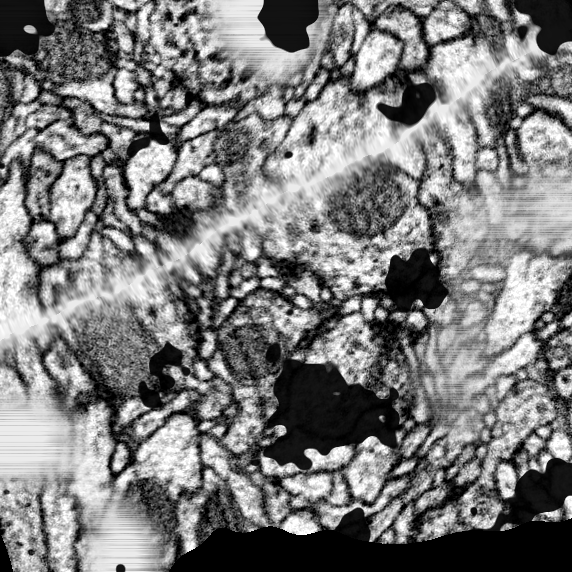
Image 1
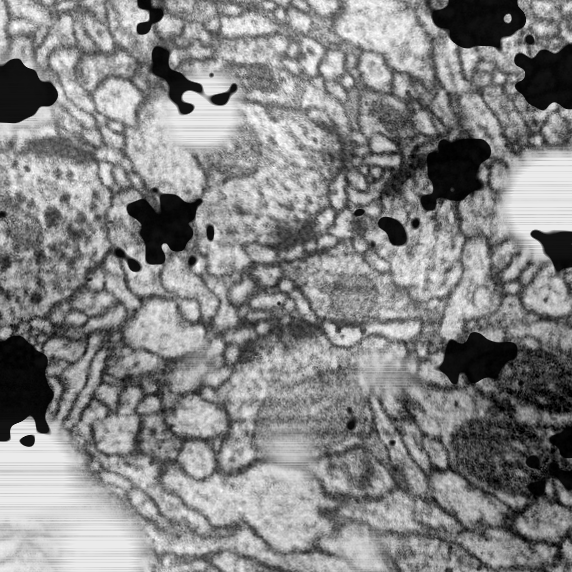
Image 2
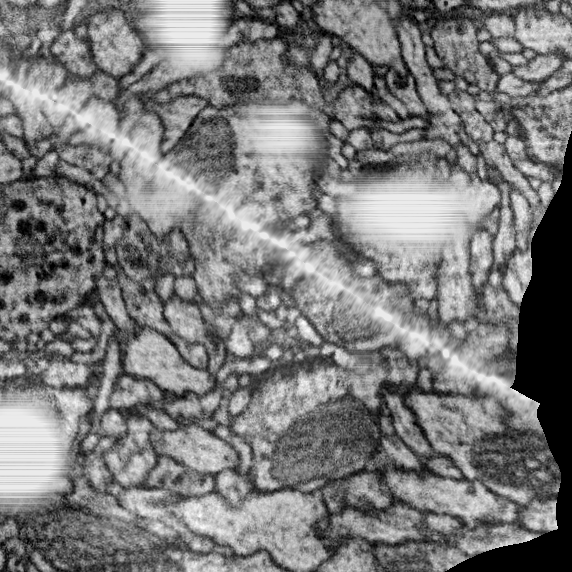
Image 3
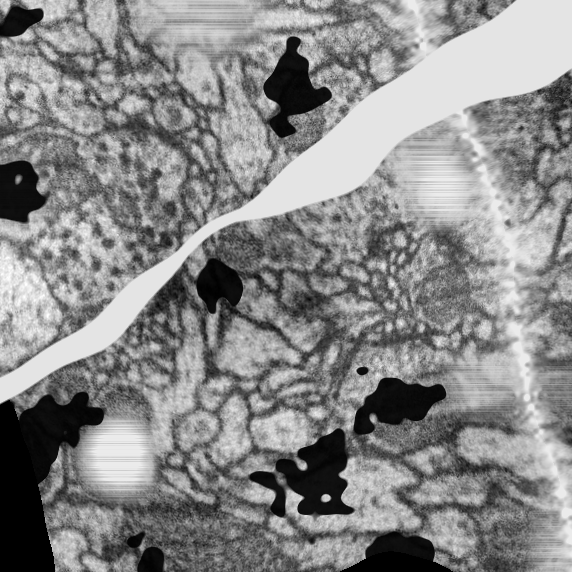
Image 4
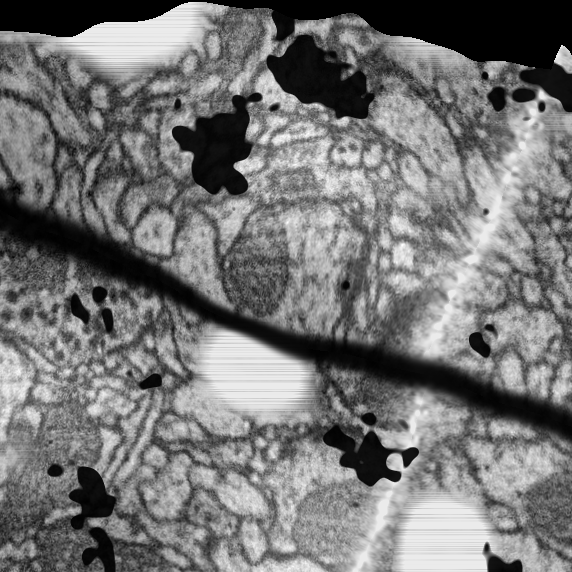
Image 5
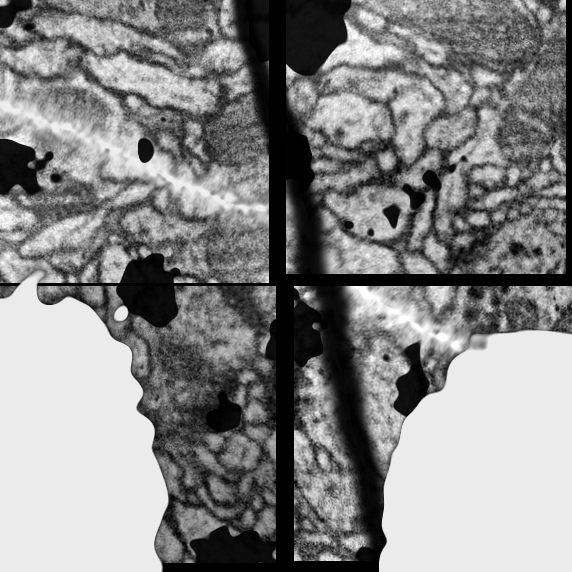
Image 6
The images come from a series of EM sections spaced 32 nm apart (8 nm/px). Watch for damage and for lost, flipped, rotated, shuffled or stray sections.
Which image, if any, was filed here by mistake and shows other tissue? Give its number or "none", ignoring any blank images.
none

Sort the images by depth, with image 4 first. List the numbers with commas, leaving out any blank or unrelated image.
4, 6, 1, 3, 5, 2

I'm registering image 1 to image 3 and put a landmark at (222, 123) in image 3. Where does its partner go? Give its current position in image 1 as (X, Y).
(402, 208)

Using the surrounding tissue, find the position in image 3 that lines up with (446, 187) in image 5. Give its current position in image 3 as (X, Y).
(388, 75)

